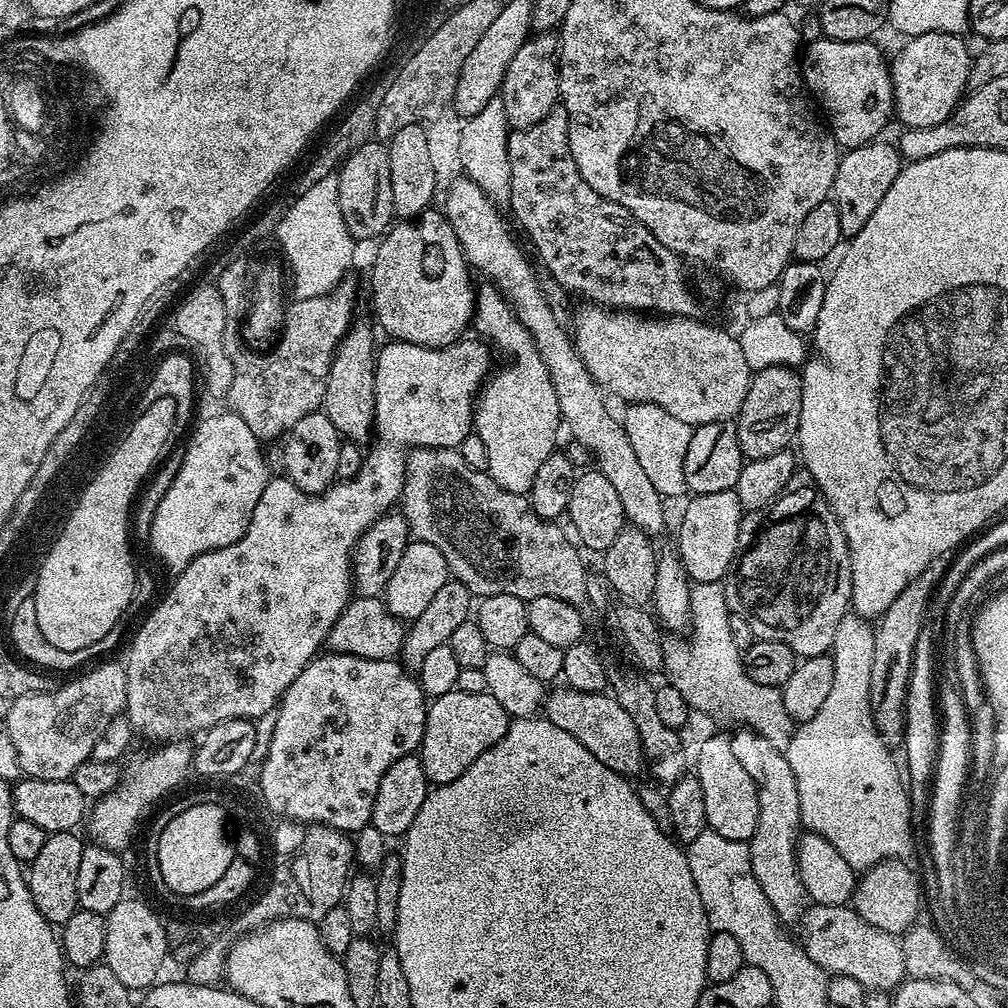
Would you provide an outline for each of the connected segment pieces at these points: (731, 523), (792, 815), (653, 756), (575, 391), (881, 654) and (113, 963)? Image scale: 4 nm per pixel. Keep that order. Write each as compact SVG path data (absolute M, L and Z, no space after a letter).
M735 491L692 496L680 516L680 533L676 536L675 551L689 581L715 584L723 581L734 550L738 550L738 530L745 511L740 507Z
M736 730L731 733L730 747L734 749L734 758L754 778L758 790L758 826L754 830L748 844L750 850L750 866L754 870L754 878L758 878L758 886L762 886L762 894L770 898L770 906L785 926L795 925L803 917L806 907L804 884L800 881L800 871L796 865L796 846L802 835L800 823L800 807L798 806L798 782L794 782L794 770L790 770L787 755L781 749L770 746L766 738L751 730Z
M613 671L610 676L610 688L622 710L630 714L630 718L634 721L634 730L638 730L647 775L652 775L656 779L653 781L664 786L675 784L689 771L690 756L684 753L684 744L680 741L681 733L675 728L664 725L661 716L658 715L658 710L654 707L653 685L650 686L646 681L639 680L632 672Z
M459 176L449 183L448 196L444 213L460 242L464 258L469 267L484 274L484 278L495 284L515 310L519 321L530 330L535 346L545 362L547 373L554 385L554 394L558 394L560 418L565 429L568 428L571 439L588 448L595 467L614 486L618 499L622 501L625 521L635 528L641 528L649 536L656 538L664 528L665 497L654 490L650 477L638 463L638 454L630 446L623 423L612 412L608 412L609 401L605 393L586 370L577 353L575 341L569 331L559 326L560 320L541 290L539 275L528 264L525 254L518 248L517 242L504 224L499 209L478 184L467 176Z
M943 559L930 562L918 578L914 578L890 602L888 609L880 615L874 624L874 658L870 662L870 706L874 726L878 734L889 746L900 746L904 743L904 711L906 710L906 690L914 678L912 663L918 660L916 647L919 634L930 616L930 605L933 603L933 592L940 584L946 564Z
M131 898L120 900L118 906L114 906L114 910L106 913L104 921L106 946L103 963L108 964L110 970L114 970L118 982L122 982L122 986L126 986L129 990L137 990L136 988L147 990L153 987L161 979L160 967L170 954L164 929L165 921L150 905Z

